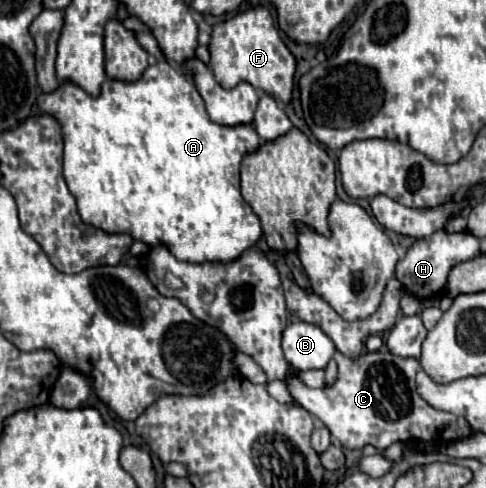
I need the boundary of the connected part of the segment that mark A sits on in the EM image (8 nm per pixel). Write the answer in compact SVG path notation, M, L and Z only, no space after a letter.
M159 61L157 65L149 67L143 77L135 83L123 83L123 81L105 81L101 95L97 99L89 97L81 87L73 85L73 83L63 83L59 85L57 91L53 93L45 93L39 97L39 107L45 113L51 113L63 127L63 139L65 139L65 155L63 155L63 175L67 181L69 191L75 195L77 199L77 209L81 219L87 225L93 227L101 227L105 233L129 233L133 239L143 241L151 247L155 245L165 245L179 261L189 261L189 263L231 263L237 257L241 257L243 251L247 251L251 245L255 245L261 239L261 225L257 221L257 217L253 215L251 207L243 201L241 197L241 185L239 185L239 165L241 159L245 157L245 153L255 153L261 147L261 139L257 135L257 131L247 125L237 125L237 127L223 127L217 125L209 119L207 109L205 109L205 101L201 99L199 91L195 89L195 85L187 79L187 75L179 73L173 65L169 65L167 61Z

